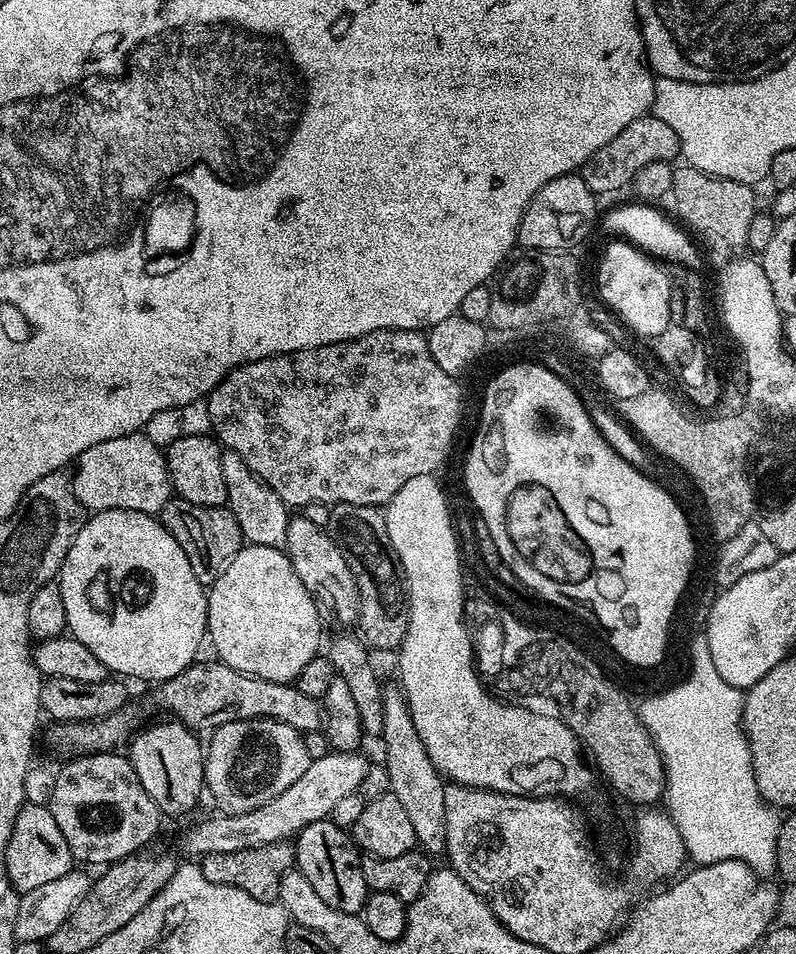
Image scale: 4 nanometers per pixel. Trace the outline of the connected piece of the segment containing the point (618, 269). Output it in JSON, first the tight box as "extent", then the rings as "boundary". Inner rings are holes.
{"extent":[595,242,672,338],"boundary":[[[612,242],[612,245],[604,252],[600,260],[600,269],[596,272],[595,287],[598,289],[598,296],[607,307],[612,307],[620,315],[620,320],[632,332],[640,336],[651,338],[662,334],[672,323],[672,311],[670,310],[670,294],[672,293],[672,279],[667,271],[657,263],[655,259],[646,252],[636,248],[635,245],[627,242]]]}

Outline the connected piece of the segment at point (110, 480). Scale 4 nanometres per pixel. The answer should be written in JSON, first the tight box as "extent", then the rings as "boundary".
{"extent":[70,434,174,514],"boundary":[[[143,434],[98,442],[98,446],[90,446],[90,450],[78,457],[75,468],[76,473],[73,471],[70,476],[72,493],[81,509],[89,513],[117,508],[159,514],[162,506],[174,496],[165,453]]]}

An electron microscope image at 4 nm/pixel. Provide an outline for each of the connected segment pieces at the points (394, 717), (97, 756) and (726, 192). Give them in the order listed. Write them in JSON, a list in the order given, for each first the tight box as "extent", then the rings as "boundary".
[{"extent":[382,687,445,854],"boundary":[[[385,687],[382,692],[383,729],[382,744],[384,744],[383,766],[389,774],[389,786],[394,798],[402,802],[410,823],[414,826],[417,845],[425,853],[438,854],[444,852],[444,790],[445,777],[430,762],[430,754],[426,754],[426,746],[422,738],[418,738],[418,730],[412,721],[408,709],[408,701],[395,687]]]},{"extent":[46,752,162,866],"boundary":[[[94,752],[80,754],[69,759],[68,764],[56,776],[52,784],[52,797],[46,800],[46,807],[54,814],[54,822],[58,822],[58,830],[66,838],[66,846],[70,846],[73,861],[84,864],[100,864],[107,866],[117,860],[135,857],[143,844],[148,844],[156,836],[160,828],[162,813],[160,808],[142,790],[142,782],[138,782],[138,774],[134,770],[131,759],[127,755],[116,752]]]},{"extent":[674,166,758,258],"boundary":[[[687,166],[677,167],[674,171],[674,212],[678,217],[679,223],[693,237],[705,240],[718,255],[724,256],[722,258],[736,258],[747,249],[747,234],[751,219],[754,218],[758,211],[756,205],[756,196],[753,185],[743,184],[737,180],[730,178],[722,178],[721,176],[711,176],[697,168],[689,168]]]}]

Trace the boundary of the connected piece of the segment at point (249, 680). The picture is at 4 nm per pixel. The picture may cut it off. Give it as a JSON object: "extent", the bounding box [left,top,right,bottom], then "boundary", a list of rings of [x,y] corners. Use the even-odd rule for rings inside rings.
{"extent":[156,662,322,734],"boundary":[[[223,662],[216,664],[192,663],[185,672],[163,681],[156,692],[156,704],[169,717],[186,727],[204,734],[226,722],[239,720],[277,720],[286,726],[294,726],[300,733],[319,732],[322,728],[322,704],[314,698],[306,698],[295,683],[279,684],[257,676],[247,676]]]}

